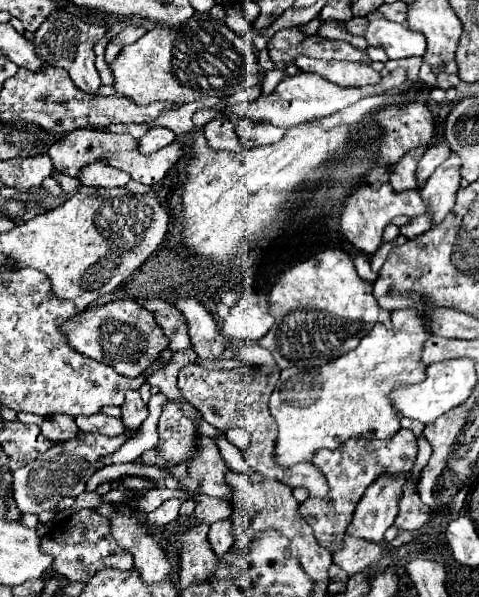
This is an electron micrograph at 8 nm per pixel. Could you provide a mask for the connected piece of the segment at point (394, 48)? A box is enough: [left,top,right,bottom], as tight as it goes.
[363,16,425,58]

